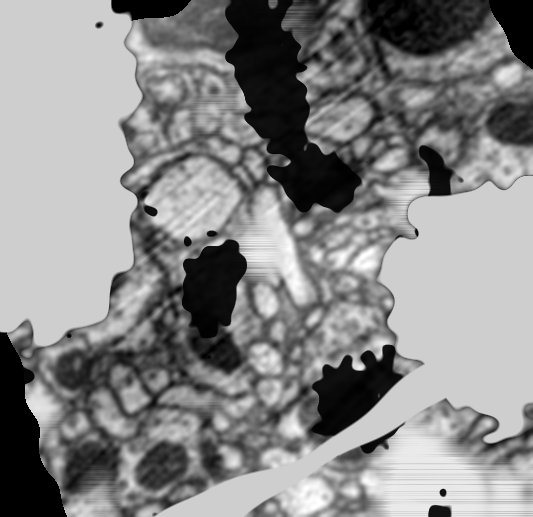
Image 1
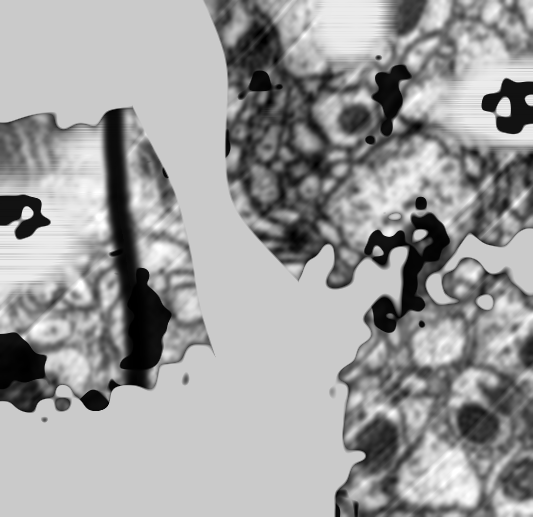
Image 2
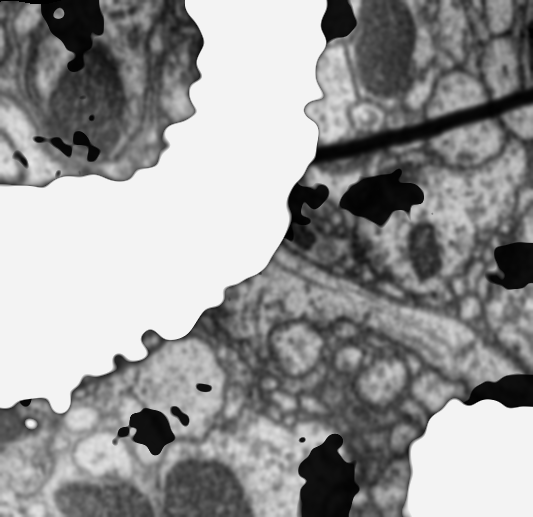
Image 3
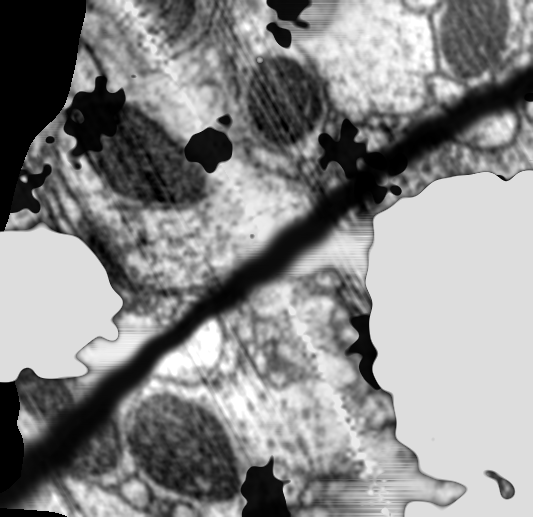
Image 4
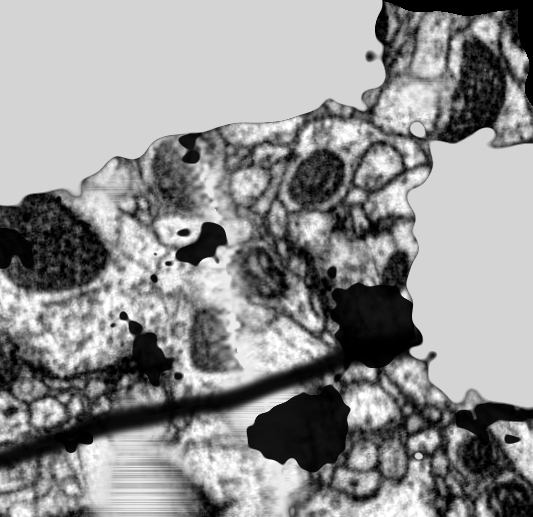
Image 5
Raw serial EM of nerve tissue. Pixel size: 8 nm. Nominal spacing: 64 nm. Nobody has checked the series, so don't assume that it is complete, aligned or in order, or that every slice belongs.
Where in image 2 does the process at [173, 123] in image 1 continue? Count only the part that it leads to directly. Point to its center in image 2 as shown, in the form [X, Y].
[80, 294]

